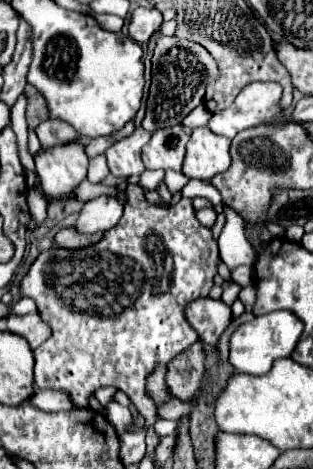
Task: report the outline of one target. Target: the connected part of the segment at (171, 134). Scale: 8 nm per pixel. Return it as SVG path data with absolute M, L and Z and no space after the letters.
M180 126L160 128L142 148L142 162L148 170L182 170L188 136Z

